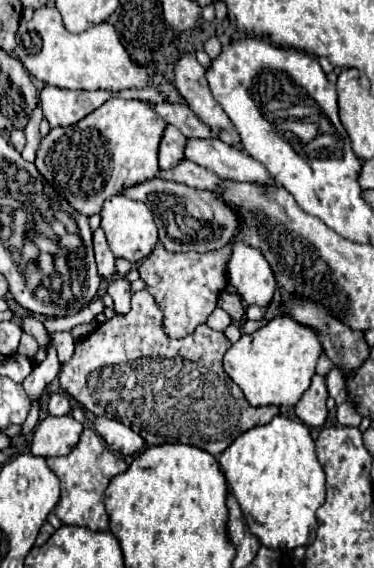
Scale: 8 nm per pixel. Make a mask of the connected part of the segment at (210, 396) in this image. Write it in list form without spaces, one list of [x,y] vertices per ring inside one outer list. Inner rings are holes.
[[[141,290],[133,294],[131,312],[127,316],[115,314],[111,320],[99,324],[89,336],[75,342],[71,360],[59,366],[57,378],[61,388],[95,416],[107,416],[131,426],[131,430],[137,432],[149,446],[181,442],[203,448],[215,456],[219,456],[249,428],[267,424],[273,420],[273,416],[281,414],[279,406],[251,406],[241,388],[225,374],[221,360],[231,342],[223,332],[211,330],[207,324],[199,324],[193,334],[185,336],[183,340],[173,340],[163,332],[161,318],[163,314],[149,292]]]

